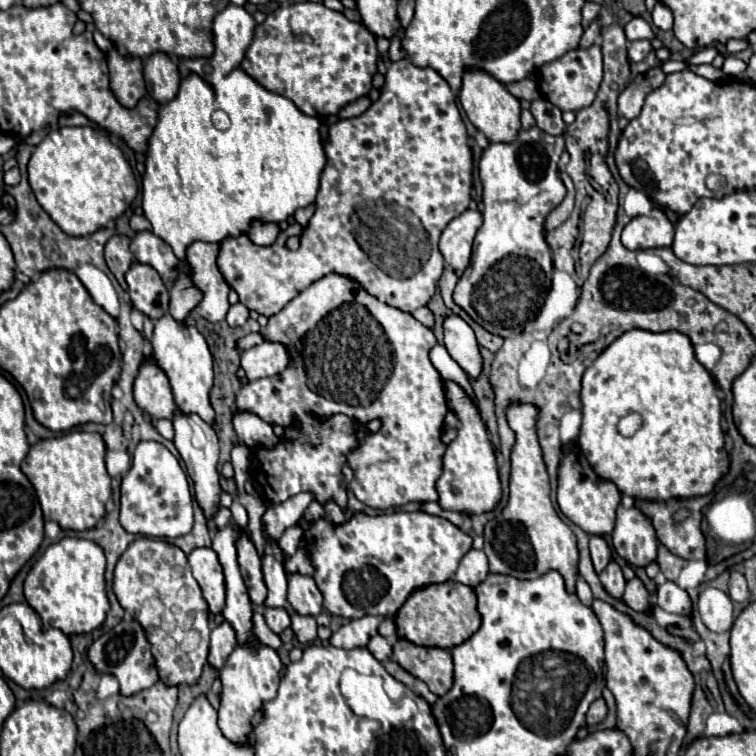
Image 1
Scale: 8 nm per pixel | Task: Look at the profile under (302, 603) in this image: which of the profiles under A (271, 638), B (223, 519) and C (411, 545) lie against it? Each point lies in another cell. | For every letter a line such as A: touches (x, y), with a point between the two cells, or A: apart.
A: apart
B: apart
C: touches (320, 591)

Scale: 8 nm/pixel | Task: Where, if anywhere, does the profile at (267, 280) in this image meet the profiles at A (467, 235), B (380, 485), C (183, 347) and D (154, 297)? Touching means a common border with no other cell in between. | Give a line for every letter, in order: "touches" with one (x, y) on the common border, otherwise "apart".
A: touches (443, 229)
B: touches (351, 278)
C: apart
D: apart

